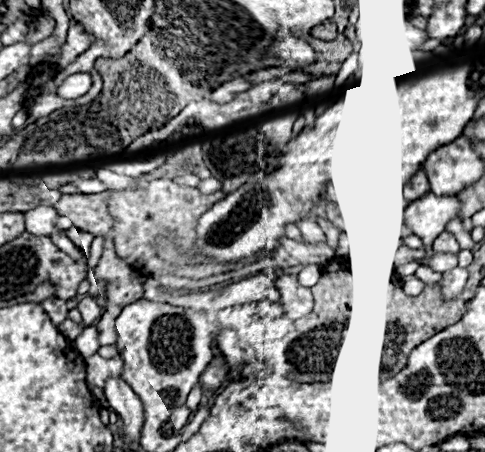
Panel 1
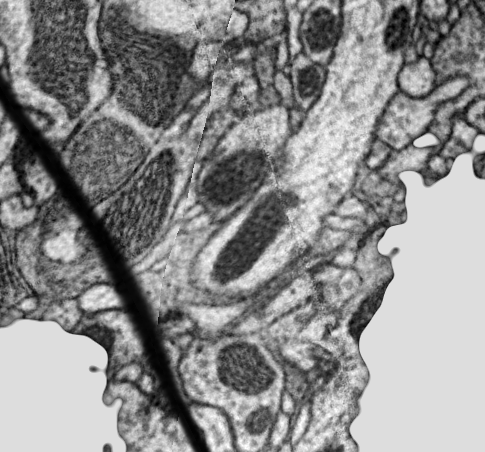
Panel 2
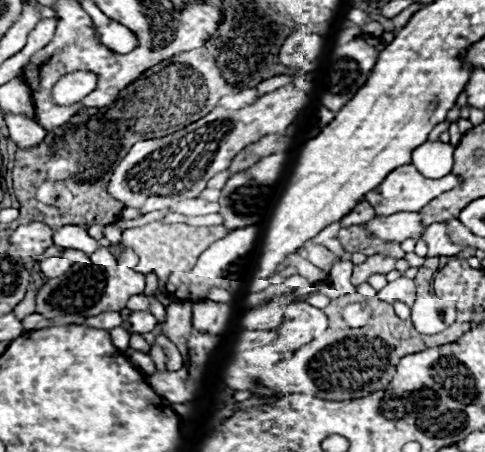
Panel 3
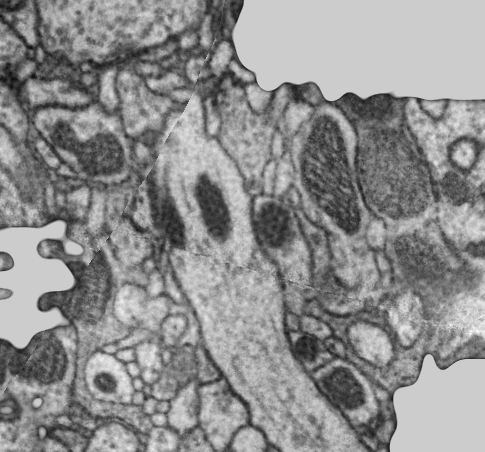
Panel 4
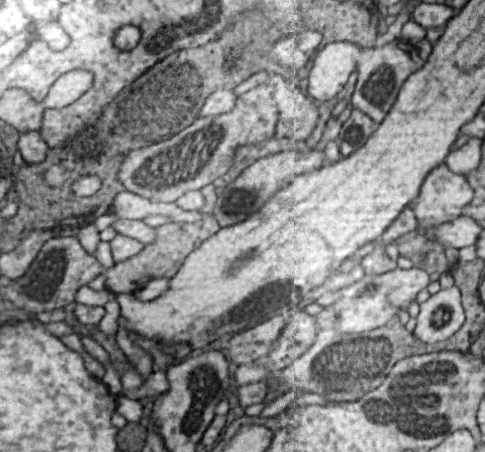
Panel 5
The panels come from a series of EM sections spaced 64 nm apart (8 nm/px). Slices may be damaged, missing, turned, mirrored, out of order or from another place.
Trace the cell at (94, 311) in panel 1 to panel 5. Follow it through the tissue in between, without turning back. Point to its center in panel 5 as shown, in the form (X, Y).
(86, 315)

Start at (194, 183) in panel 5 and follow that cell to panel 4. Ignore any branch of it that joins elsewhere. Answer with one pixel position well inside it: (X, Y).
(323, 150)

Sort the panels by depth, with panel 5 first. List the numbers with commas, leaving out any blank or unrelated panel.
5, 4, 3, 2, 1

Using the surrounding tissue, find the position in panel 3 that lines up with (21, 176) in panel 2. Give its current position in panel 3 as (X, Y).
(34, 90)

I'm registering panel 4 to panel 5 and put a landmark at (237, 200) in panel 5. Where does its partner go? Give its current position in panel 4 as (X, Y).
(274, 217)

